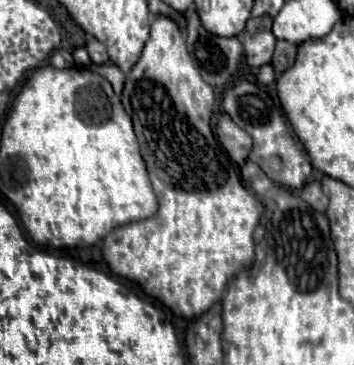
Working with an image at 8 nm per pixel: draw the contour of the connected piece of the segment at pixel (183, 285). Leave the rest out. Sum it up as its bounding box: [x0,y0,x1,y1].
[102,17,264,319]

